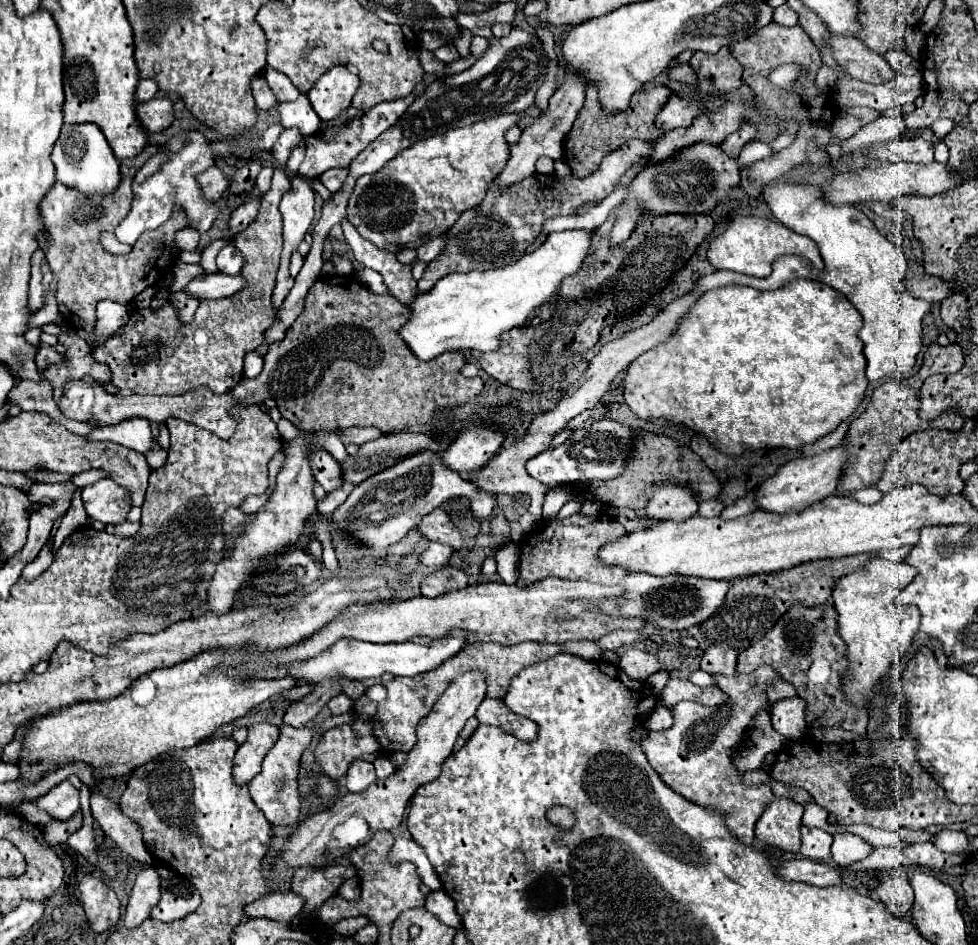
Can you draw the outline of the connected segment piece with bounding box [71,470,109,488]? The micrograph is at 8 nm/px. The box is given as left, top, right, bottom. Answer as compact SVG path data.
M91 470L75 475L72 482L75 486L83 488L89 484L95 483L97 480L109 477L109 474L103 470Z

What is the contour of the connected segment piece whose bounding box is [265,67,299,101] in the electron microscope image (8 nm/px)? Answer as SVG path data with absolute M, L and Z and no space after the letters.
M267 67L265 79L267 79L271 91L275 93L275 97L283 97L283 101L295 101L299 97L299 91L295 89L295 85L283 73L277 73L275 69Z

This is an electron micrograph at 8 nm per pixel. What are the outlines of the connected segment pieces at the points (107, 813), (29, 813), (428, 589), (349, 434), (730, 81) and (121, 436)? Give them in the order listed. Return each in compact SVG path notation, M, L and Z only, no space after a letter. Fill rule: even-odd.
M93 795L91 813L99 821L103 831L117 843L117 847L121 847L125 853L129 853L133 859L141 863L147 863L147 865L155 863L153 855L143 843L139 825L131 821L127 815L123 815L123 811L117 805L113 805L109 799L101 795Z
M35 802L25 803L22 808L22 815L27 821L40 827L45 826L49 821L55 821L47 813L39 810Z
M441 567L425 575L421 581L421 593L425 597L439 597L447 591L463 589L463 587L467 587L467 575L455 567Z
M349 427L349 429L343 429L341 433L341 441L347 445L347 443L355 443L355 445L363 445L367 441L373 441L377 437L381 437L383 433L375 427L367 427L367 429L361 429L361 427Z
M721 47L715 55L697 51L689 61L699 75L697 89L705 95L721 95L741 85L741 63L729 53L729 47Z
M131 419L113 427L97 427L87 435L87 441L113 441L121 443L123 447L147 453L153 445L153 435L147 419Z

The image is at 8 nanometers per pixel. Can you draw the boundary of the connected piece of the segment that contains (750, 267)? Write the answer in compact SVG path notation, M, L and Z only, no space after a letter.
M737 217L727 227L725 233L715 237L709 245L707 259L715 269L729 269L735 273L745 273L753 277L767 277L771 273L771 265L781 255L799 255L809 259L817 269L823 267L823 259L819 255L817 245L803 235L787 229L779 221L761 219L761 217Z

